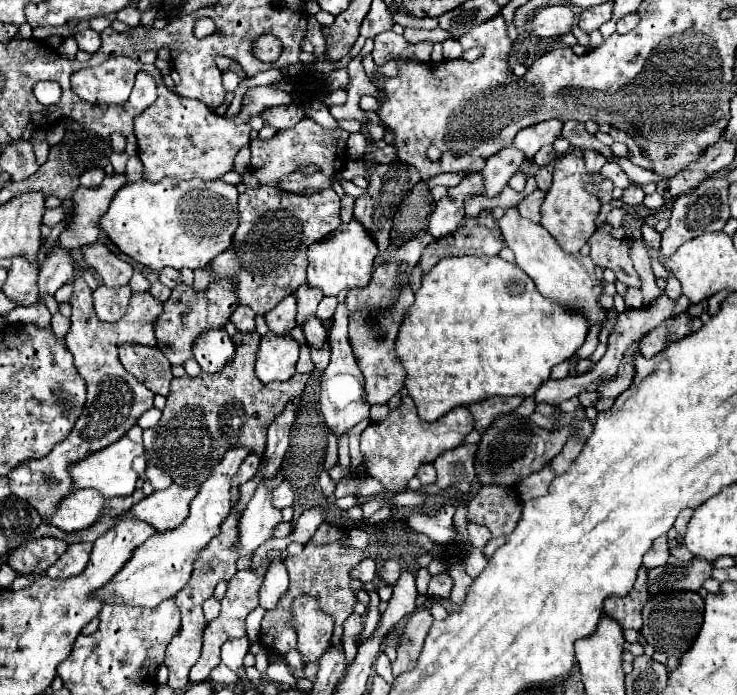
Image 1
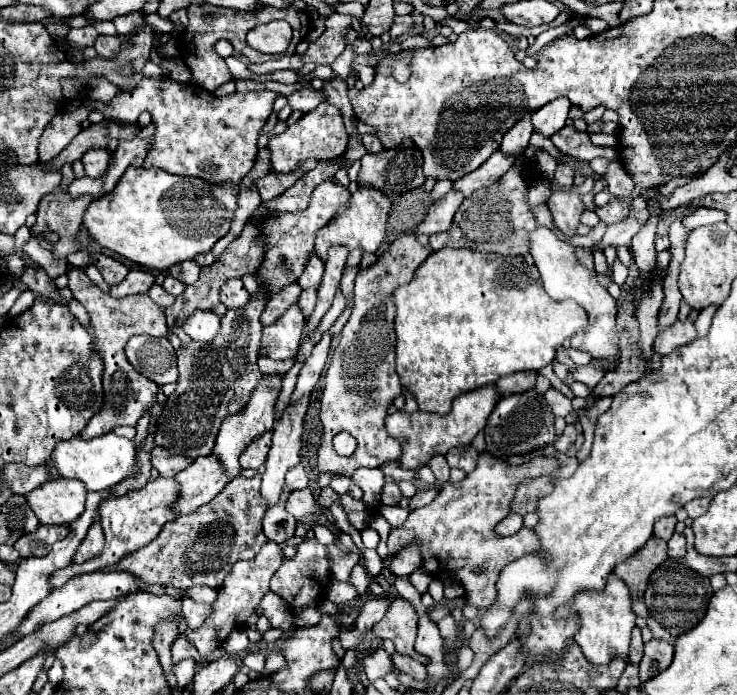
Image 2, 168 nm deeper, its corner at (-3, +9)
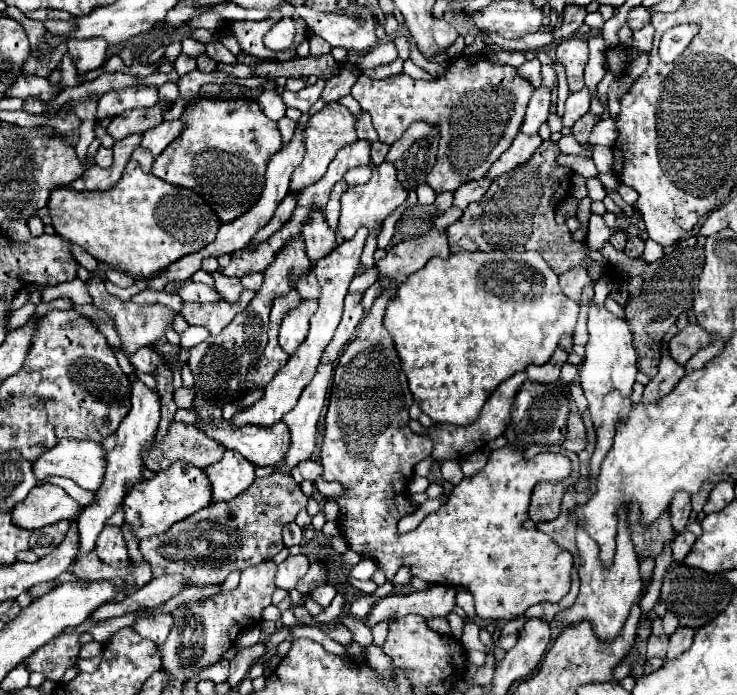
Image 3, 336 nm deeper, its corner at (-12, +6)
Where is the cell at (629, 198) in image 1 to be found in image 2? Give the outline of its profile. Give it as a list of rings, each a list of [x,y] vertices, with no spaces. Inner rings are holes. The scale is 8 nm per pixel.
[[[611,162],[609,164],[609,170],[605,174],[605,180],[607,180],[607,190],[615,196],[615,198],[631,198],[631,192],[635,188],[635,182],[631,182],[629,174],[623,170],[623,164],[621,162]]]

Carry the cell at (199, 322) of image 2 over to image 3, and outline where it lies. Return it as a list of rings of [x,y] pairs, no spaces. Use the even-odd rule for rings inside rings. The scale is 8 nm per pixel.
[[[188,327],[188,329],[180,335],[182,347],[184,347],[184,349],[190,349],[190,347],[202,343],[208,335],[210,335],[210,333],[208,333],[208,329],[204,329],[204,327]]]

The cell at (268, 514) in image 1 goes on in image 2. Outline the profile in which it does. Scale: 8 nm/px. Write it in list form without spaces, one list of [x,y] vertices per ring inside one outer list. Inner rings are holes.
[[[309,396],[301,398],[293,408],[285,410],[273,426],[273,444],[265,462],[267,470],[261,476],[261,496],[267,500],[267,506],[275,506],[279,502],[287,470],[299,464],[303,416],[307,412],[307,404]]]

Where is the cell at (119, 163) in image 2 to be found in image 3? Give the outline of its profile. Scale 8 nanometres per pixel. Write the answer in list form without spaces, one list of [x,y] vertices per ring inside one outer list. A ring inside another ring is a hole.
[[[176,119],[176,121],[164,121],[158,127],[148,129],[144,133],[142,147],[148,149],[148,151],[152,151],[154,157],[158,157],[182,131],[184,131],[184,121],[180,121],[180,119]]]

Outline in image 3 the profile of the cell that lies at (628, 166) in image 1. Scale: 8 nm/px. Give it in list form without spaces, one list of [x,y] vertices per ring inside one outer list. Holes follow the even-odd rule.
[[[586,113],[580,121],[576,121],[574,127],[572,127],[572,135],[576,137],[576,141],[578,141],[578,143],[588,141],[588,135],[590,135],[592,127],[594,127],[598,121],[600,121],[600,115],[594,115],[594,113]]]

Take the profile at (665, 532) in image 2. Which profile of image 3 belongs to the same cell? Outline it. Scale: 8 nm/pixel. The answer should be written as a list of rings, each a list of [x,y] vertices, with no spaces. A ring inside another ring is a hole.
[[[676,491],[672,503],[670,503],[670,517],[672,527],[676,533],[682,533],[686,527],[686,521],[690,517],[690,495],[684,491]]]

